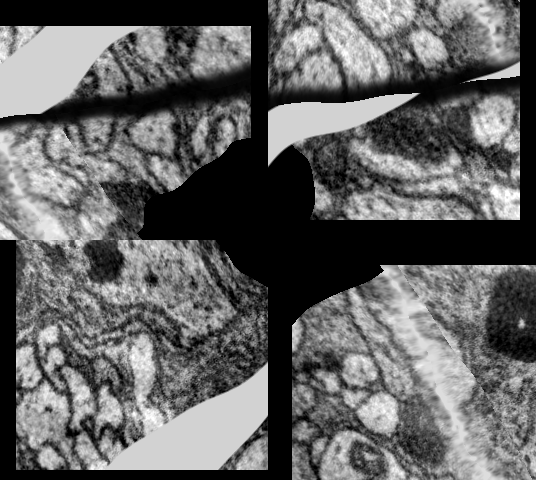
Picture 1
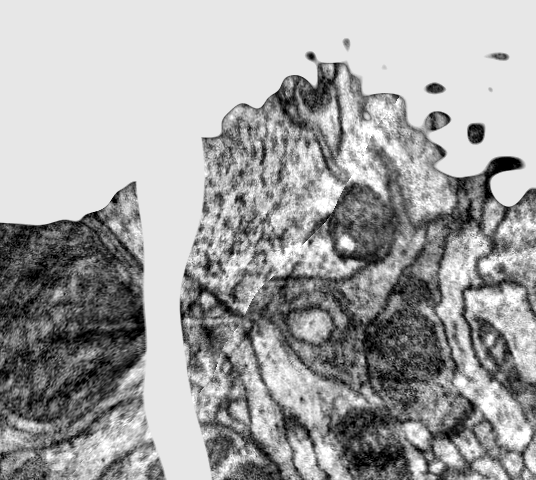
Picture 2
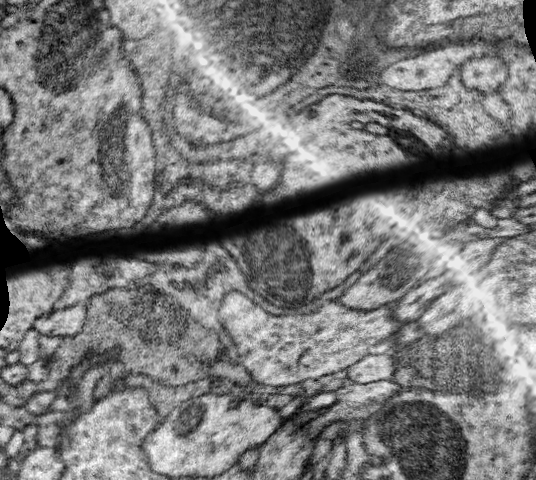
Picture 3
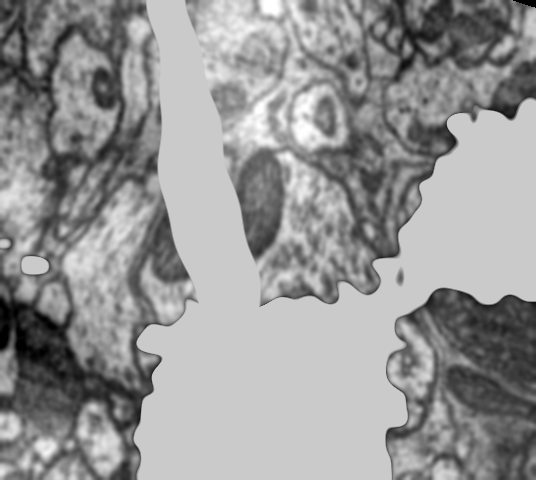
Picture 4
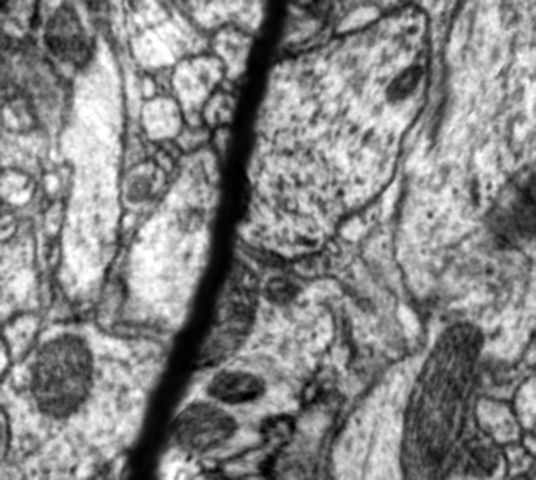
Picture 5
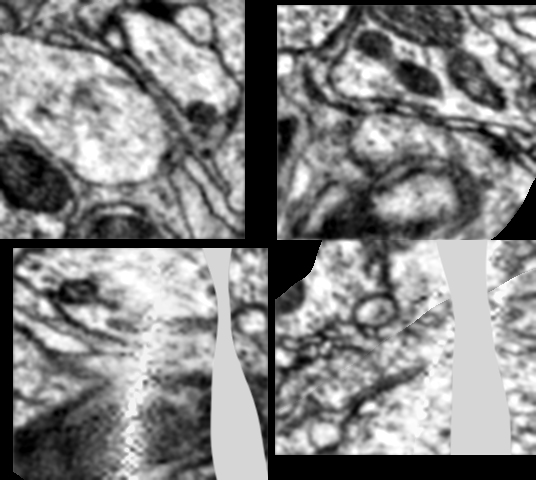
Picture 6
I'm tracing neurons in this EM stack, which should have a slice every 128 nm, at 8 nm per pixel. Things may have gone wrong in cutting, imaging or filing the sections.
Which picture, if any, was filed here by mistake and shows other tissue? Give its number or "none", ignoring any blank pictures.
1

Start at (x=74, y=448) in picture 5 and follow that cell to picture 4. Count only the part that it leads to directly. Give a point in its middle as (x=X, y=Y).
(x=46, y=17)

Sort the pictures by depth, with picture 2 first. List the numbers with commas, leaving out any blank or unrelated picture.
2, 4, 3, 6, 5

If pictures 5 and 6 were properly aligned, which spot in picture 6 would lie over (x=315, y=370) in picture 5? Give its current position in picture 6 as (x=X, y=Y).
(x=383, y=100)

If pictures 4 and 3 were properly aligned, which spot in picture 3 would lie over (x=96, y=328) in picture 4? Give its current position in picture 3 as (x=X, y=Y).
(x=371, y=334)

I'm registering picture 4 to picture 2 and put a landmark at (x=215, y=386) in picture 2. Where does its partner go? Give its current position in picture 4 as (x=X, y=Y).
(x=409, y=105)

